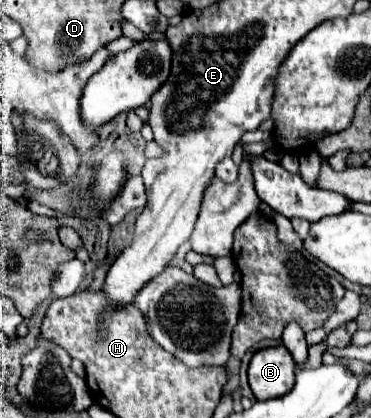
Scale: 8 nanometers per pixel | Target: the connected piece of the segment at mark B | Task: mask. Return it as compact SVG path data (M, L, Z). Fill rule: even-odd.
M284 346L258 350L248 367L248 382L256 400L288 394L294 386L294 360Z

